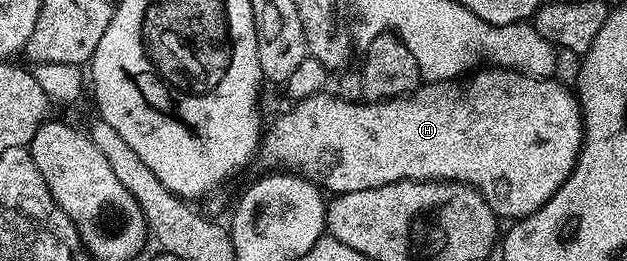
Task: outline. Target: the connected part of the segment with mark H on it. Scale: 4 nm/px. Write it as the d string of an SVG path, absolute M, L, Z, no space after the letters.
M482 68L471 73L462 81L427 82L419 85L418 89L410 94L404 94L400 98L385 98L382 102L369 100L349 102L333 93L330 93L331 95L328 93L321 92L309 98L295 101L290 106L291 110L284 111L271 126L269 123L260 143L260 159L262 158L264 165L274 166L270 168L285 168L287 171L306 178L309 182L321 183L327 191L330 189L331 195L360 192L364 188L380 188L384 184L392 184L393 182L463 182L465 186L470 186L482 194L482 199L493 208L499 219L517 220L527 218L532 212L539 210L562 187L564 180L568 180L568 176L578 159L578 154L582 150L584 133L582 108L578 104L575 91L571 87L569 90L568 87L561 86L558 80L533 78L527 74L520 74L513 68Z

